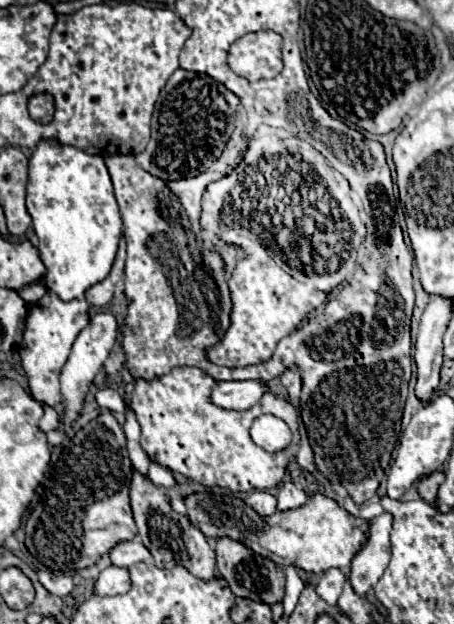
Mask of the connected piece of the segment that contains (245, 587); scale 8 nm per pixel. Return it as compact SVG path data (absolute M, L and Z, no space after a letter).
M221 538L217 540L217 568L219 574L227 580L229 588L233 590L235 596L239 598L249 598L255 602L263 602L263 604L277 604L283 602L285 596L285 572L281 566L273 564L267 558L257 556L255 552L251 552L249 548L245 548L241 542L229 540L229 538Z

